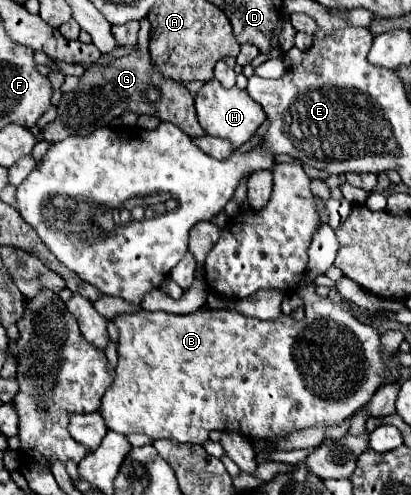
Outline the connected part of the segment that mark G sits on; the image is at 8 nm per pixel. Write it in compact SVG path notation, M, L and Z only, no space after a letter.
M142 19L138 51L126 57L118 57L110 61L106 67L98 67L98 65L88 67L80 77L78 89L72 93L64 93L60 103L56 105L58 117L42 129L44 141L56 143L70 135L80 135L80 137L90 135L96 129L108 127L114 117L120 117L126 111L134 111L136 115L156 115L160 121L174 123L190 137L202 137L204 131L198 125L192 95L182 83L164 79L158 67L150 61L148 41L150 41L150 21Z

